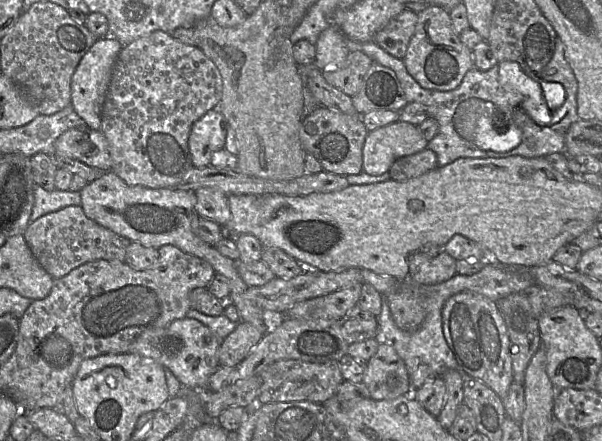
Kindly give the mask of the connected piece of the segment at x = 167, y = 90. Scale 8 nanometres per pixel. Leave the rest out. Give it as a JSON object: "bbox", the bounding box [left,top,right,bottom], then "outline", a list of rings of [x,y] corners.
{"bbox":[99,31,223,188],"outline":[[[154,31],[137,38],[125,47],[122,47],[112,69],[111,79],[106,93],[101,114],[99,131],[104,135],[108,152],[111,157],[111,171],[128,185],[138,185],[147,188],[176,188],[184,175],[194,167],[188,147],[188,139],[192,125],[208,111],[216,109],[222,96],[223,83],[216,65],[198,47],[184,44],[174,39],[164,31]]]}

